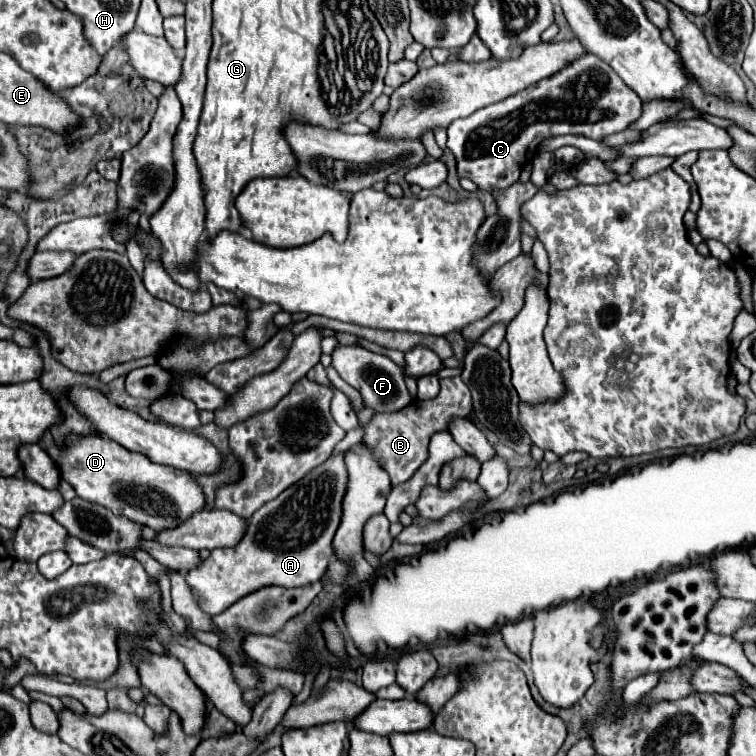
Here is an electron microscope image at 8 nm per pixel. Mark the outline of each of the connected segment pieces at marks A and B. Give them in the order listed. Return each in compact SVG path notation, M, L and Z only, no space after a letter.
M338 453L304 475L296 485L290 485L280 497L264 503L248 519L248 533L236 549L214 549L210 557L200 563L200 569L192 569L192 573L186 575L202 611L214 617L238 599L270 585L290 589L316 583L336 555L332 541L342 519L346 483L344 453Z
M460 377L442 379L438 397L430 401L414 401L412 405L408 405L408 409L402 409L400 413L374 415L370 423L362 427L364 429L362 443L370 449L380 467L386 469L386 473L392 479L392 485L400 485L408 481L416 473L416 469L420 469L422 463L428 459L430 437L438 431L446 431L452 417L470 419L470 415L472 415L472 397L462 379Z

